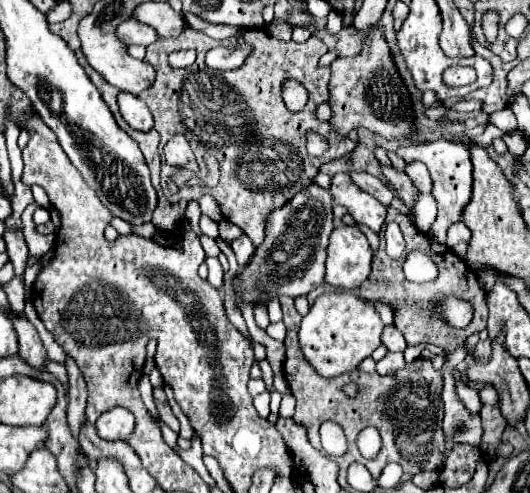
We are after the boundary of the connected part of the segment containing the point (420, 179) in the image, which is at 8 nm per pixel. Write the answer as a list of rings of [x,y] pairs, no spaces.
[[[419,161],[407,163],[405,173],[409,175],[409,179],[413,181],[413,185],[415,185],[421,193],[431,193],[431,177],[429,177],[429,171],[425,169],[425,165],[421,165]]]

